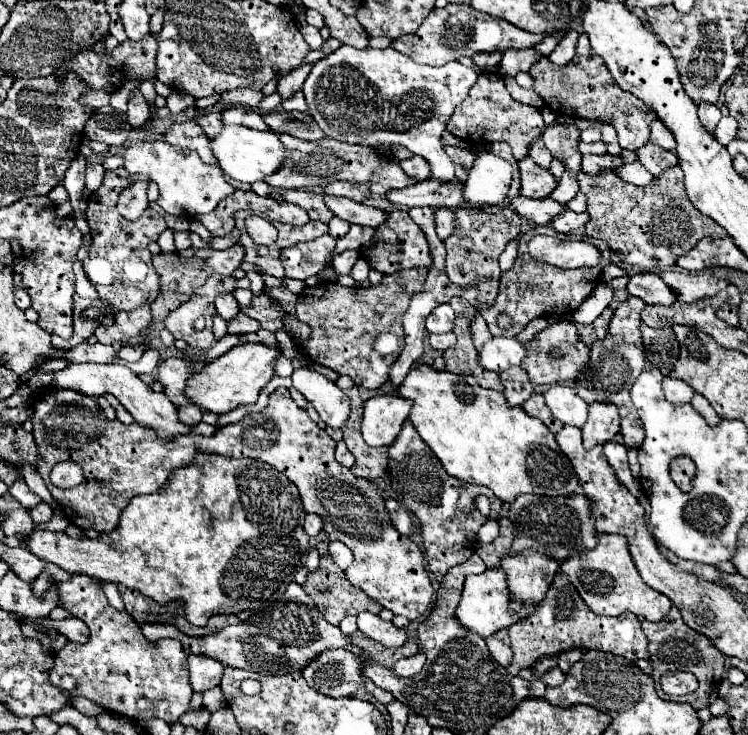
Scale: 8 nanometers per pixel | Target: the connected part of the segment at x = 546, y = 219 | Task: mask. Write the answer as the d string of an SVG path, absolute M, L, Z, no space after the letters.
M515 196L513 200L509 200L509 206L523 218L527 218L533 224L549 224L551 218L559 212L565 210L563 204L557 204L551 198L541 198L541 200L533 200L533 198L525 198L525 196Z

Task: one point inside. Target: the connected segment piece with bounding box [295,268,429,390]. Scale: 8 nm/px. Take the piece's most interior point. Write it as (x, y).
(357, 331)

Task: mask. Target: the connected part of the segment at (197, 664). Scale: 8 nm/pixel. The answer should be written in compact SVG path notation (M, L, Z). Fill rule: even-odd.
M189 654L187 660L189 660L189 680L195 692L205 692L221 682L221 676L225 672L223 662L197 654Z

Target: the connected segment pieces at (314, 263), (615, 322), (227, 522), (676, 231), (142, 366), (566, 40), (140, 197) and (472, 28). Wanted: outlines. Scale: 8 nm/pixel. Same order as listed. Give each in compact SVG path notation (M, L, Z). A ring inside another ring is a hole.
M325 234L313 242L301 242L301 244L283 248L281 264L285 268L285 276L297 278L297 280L307 280L315 276L329 262L333 244L335 244L335 238Z
M627 298L613 314L607 338L601 342L595 342L591 346L591 364L589 368L577 378L577 394L589 404L589 402L613 402L619 408L621 416L621 436L623 444L627 448L639 448L643 440L643 428L641 420L637 416L637 410L631 404L631 386L637 380L637 376L643 372L645 366L645 346L641 338L641 310L647 304L637 298Z
M197 454L193 464L173 470L171 476L167 478L167 482L159 488L159 492L153 492L147 496L135 496L129 502L129 506L123 510L115 532L102 533L101 538L97 538L97 540L89 540L89 538L77 540L77 538L69 538L65 532L49 532L49 530L33 532L27 536L27 550L31 550L37 558L41 558L45 562L57 564L59 568L63 568L69 574L87 574L91 578L99 578L105 582L125 584L127 588L139 590L141 594L153 598L157 604L183 600L185 610L187 610L187 620L193 626L205 626L209 616L213 616L213 614L237 614L241 610L255 610L255 612L263 610L285 592L289 582L293 582L293 578L295 578L295 572L303 566L303 562L307 558L307 550L311 548L309 536L305 536L305 532L301 528L303 518L305 518L305 510L303 510L303 502L301 502L297 486L291 484L285 478L285 474L277 472L273 466L269 466L261 460L251 460L251 458L227 458L227 456L219 456L219 454Z
M679 164L667 168L643 188L623 182L613 170L605 170L595 178L581 174L579 186L587 196L589 222L585 224L585 234L607 242L623 264L637 266L641 272L653 272L653 268L669 270L677 264L677 258L689 252L701 238L727 236L725 228L693 208Z
M149 348L149 350L141 356L141 360L137 360L137 362L133 364L133 372L135 372L135 374L151 374L151 372L155 370L157 362L159 362L159 352L157 352L155 348Z
M567 30L567 34L563 36L563 40L555 46L555 50L549 54L549 60L553 64L567 64L573 56L575 56L575 46L577 46L577 32L575 30Z
M137 180L133 184L129 184L117 202L117 210L123 218L127 220L137 220L137 216L141 216L141 212L145 212L149 208L149 200L147 200L147 182L145 180Z
M447 4L445 8L435 8L425 22L419 26L415 34L401 36L391 42L391 46L413 58L415 62L429 64L429 66L443 66L451 60L459 60L463 56L473 56L475 52L493 52L493 50L521 50L531 48L533 44L541 42L545 36L533 36L531 32L525 32L501 18L493 18L489 14L477 12L475 8L469 8L467 4Z

